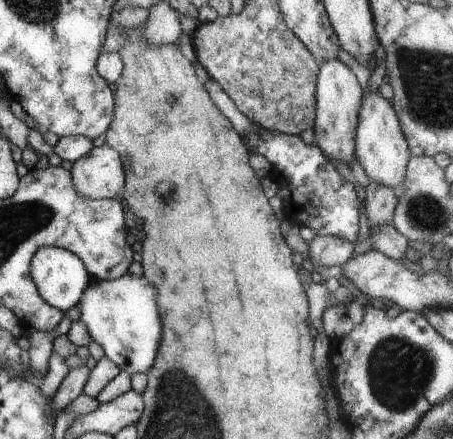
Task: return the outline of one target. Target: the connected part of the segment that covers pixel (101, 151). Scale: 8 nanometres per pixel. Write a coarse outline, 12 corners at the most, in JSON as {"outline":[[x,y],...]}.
{"outline":[[106,144],[77,159],[77,195],[118,198],[121,155]]}

